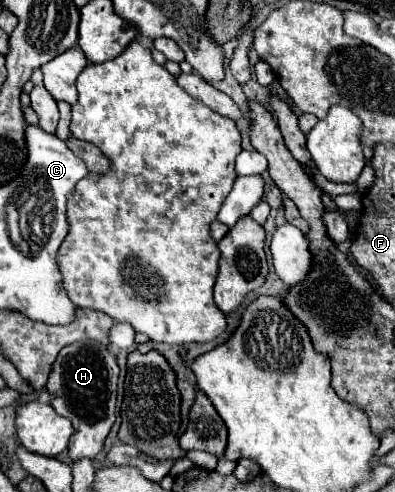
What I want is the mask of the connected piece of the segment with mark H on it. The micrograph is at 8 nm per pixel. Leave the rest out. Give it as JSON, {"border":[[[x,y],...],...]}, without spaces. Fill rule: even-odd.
{"border":[[[76,341],[66,345],[58,353],[46,389],[50,393],[50,405],[58,411],[58,415],[66,417],[74,425],[68,449],[72,461],[80,457],[94,459],[102,451],[104,439],[114,423],[118,373],[120,369],[116,363],[116,355],[98,341]]]}

